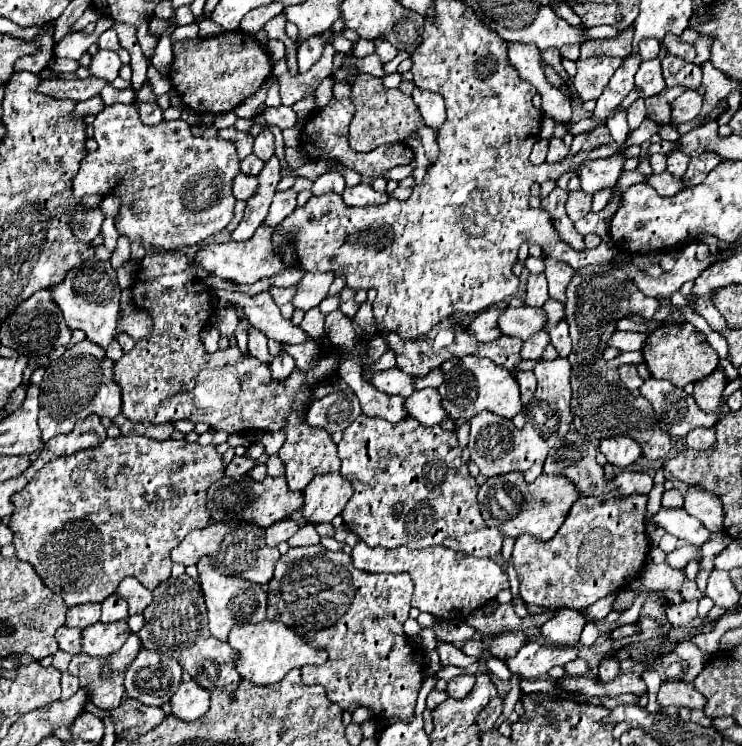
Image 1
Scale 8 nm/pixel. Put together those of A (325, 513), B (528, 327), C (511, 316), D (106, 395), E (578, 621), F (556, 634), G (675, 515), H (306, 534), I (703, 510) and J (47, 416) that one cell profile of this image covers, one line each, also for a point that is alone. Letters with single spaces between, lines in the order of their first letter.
A
B C
D J
E F
G
H
I

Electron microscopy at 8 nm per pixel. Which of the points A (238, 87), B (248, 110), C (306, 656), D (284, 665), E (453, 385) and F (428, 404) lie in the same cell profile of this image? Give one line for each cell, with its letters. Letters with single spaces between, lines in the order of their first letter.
A
B
C D
E
F

